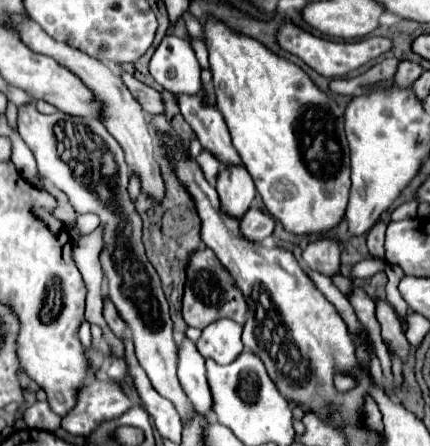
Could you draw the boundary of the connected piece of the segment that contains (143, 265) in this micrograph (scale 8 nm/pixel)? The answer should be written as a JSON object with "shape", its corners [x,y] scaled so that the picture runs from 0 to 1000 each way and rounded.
{"shape":[[[81,229],[44,242],[44,300],[49,300],[53,318],[67,327],[67,336],[77,341],[77,350],[86,359],[91,390],[156,439],[170,471],[179,480],[212,475],[212,480],[230,484],[230,493],[235,493],[230,507],[240,511],[240,556],[235,556],[230,583],[235,583],[235,596],[240,596],[240,610],[249,623],[249,664],[267,682],[267,691],[281,704],[295,735],[305,740],[305,758],[314,771],[314,798],[319,798],[328,825],[342,834],[351,865],[374,888],[384,888],[388,897],[398,897],[407,906],[421,942],[440,942],[449,924],[440,924],[444,901],[430,888],[430,879],[421,874],[416,852],[412,852],[412,771],[402,762],[402,722],[393,713],[393,682],[374,650],[374,623],[337,574],[337,556],[333,556],[333,538],[328,538],[328,525],[333,525],[328,520],[328,484],[319,480],[314,453],[305,448],[305,439],[295,430],[300,372],[291,363],[281,327],[244,291],[244,283],[235,274],[226,274],[221,265],[179,265],[179,260],[156,256],[156,269],[151,269],[151,256],[142,256],[142,251],[105,260],[105,256],[86,251]]]}

